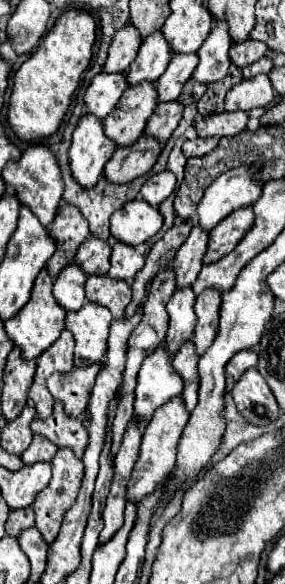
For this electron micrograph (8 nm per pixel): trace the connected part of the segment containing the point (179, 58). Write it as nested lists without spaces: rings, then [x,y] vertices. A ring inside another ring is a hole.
[[[174,54],[166,72],[158,78],[158,102],[170,102],[180,96],[184,82],[192,76],[192,70],[198,66],[196,54]]]

